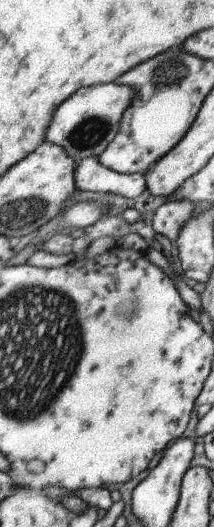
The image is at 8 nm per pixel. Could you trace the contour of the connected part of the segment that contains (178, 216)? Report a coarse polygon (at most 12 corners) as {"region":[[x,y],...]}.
{"region":[[168,200],[156,208],[154,234],[173,241],[193,214],[190,200]]}

